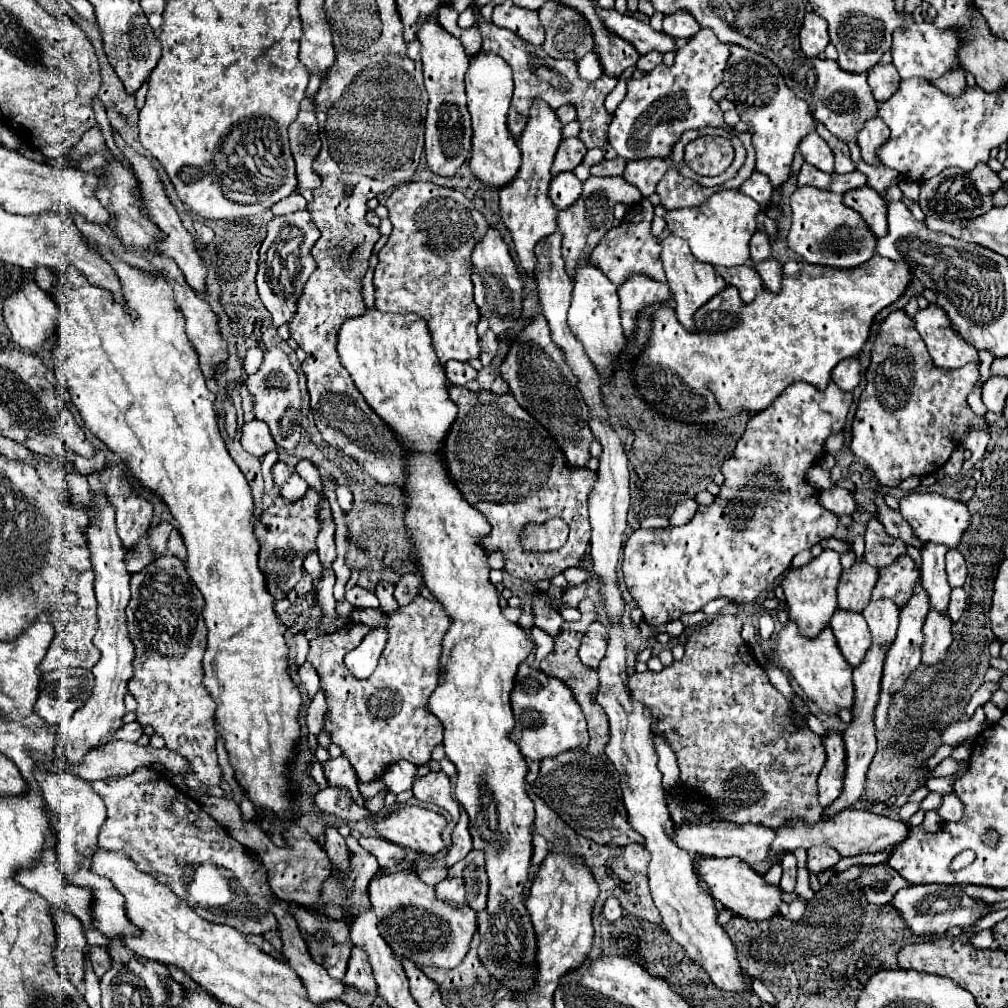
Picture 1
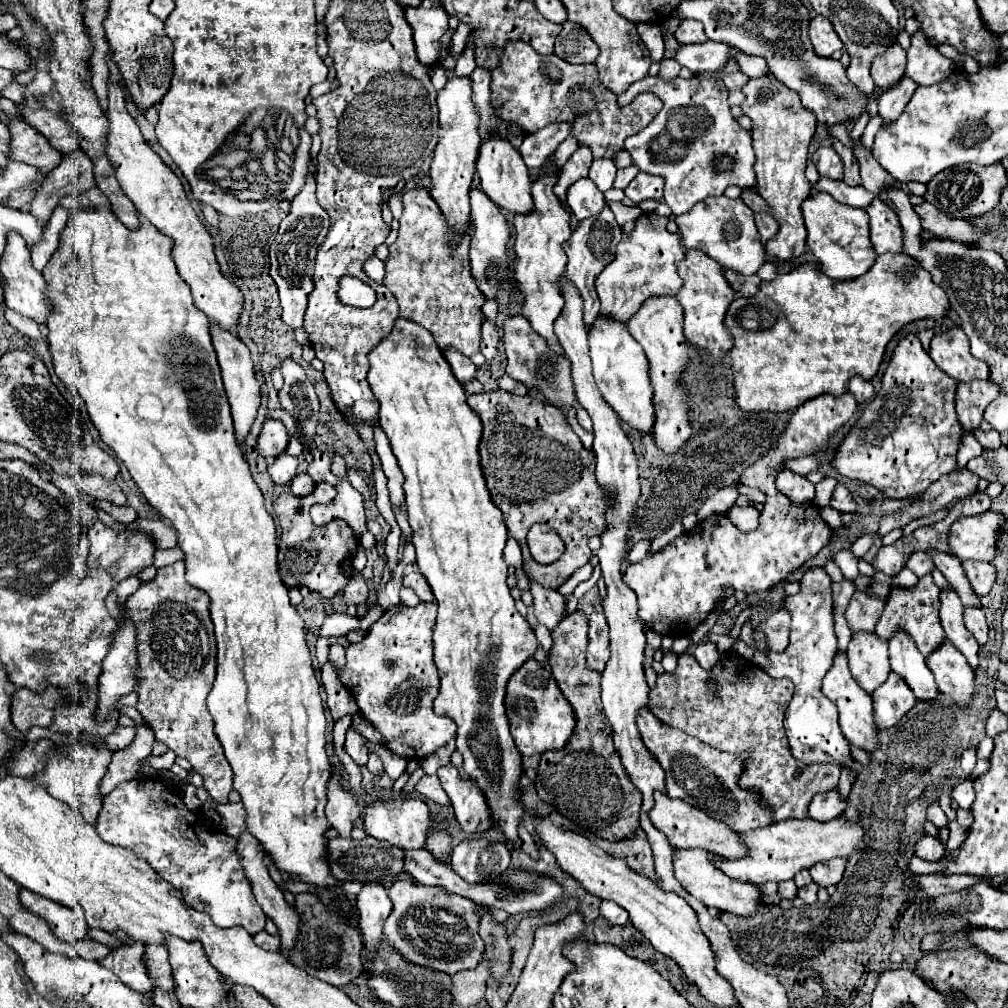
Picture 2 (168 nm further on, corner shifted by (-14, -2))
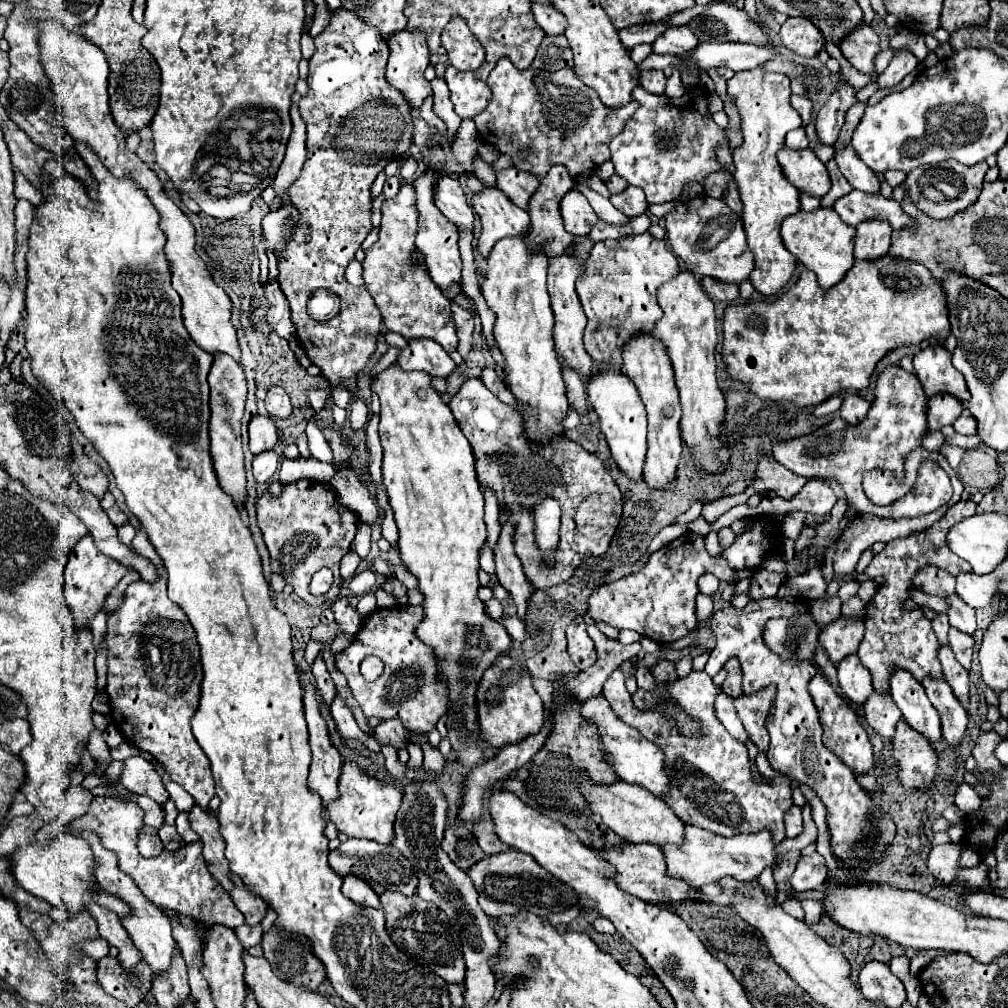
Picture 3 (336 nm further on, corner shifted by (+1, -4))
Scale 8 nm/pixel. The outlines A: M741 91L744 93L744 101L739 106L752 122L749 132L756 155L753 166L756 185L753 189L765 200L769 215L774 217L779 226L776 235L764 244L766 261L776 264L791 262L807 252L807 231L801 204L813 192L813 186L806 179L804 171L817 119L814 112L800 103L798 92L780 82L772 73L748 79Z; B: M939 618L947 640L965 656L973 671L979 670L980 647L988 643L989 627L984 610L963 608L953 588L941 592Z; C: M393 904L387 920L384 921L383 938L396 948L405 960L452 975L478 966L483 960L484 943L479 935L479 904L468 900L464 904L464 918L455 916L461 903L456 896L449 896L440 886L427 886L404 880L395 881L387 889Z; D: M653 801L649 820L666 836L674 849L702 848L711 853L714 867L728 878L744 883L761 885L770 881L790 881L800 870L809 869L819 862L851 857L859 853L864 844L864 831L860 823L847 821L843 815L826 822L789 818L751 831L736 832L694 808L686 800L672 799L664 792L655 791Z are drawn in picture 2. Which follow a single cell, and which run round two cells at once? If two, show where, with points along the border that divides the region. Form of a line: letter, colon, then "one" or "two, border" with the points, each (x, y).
A: one
B: two, border (965, 608), (962, 613), (963, 626), (980, 646)
C: one
D: two, border (737, 832), (736, 835), (746, 846), (745, 854), (733, 859), (716, 854), (712, 856)

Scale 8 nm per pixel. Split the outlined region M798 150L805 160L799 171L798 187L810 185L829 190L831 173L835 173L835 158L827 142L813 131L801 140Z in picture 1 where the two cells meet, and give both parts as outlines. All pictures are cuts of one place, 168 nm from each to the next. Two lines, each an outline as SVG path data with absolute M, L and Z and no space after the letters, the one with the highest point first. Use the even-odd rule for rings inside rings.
M815 131L807 134L801 140L798 150L804 160L818 170L827 173L835 173L835 158L827 142Z
M806 161L799 172L798 187L810 185L821 190L829 190L831 173L822 172Z

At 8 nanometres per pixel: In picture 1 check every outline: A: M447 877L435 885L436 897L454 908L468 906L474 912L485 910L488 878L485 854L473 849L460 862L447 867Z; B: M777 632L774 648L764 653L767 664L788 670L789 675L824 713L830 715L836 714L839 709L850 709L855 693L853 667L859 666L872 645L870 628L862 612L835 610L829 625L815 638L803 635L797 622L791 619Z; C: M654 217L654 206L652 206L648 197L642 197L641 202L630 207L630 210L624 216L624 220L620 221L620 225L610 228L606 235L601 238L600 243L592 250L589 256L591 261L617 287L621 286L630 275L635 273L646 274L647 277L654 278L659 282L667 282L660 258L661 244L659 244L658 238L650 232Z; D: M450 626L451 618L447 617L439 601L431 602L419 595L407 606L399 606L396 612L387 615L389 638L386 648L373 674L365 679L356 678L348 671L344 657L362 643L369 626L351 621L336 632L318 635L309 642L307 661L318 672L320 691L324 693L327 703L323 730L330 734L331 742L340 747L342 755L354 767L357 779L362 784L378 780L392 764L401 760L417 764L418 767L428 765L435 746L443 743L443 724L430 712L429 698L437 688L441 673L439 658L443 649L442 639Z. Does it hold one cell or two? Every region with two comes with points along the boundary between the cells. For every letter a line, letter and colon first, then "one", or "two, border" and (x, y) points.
A: one
B: two, border (829, 624), (842, 656), (853, 666)
C: one
D: one

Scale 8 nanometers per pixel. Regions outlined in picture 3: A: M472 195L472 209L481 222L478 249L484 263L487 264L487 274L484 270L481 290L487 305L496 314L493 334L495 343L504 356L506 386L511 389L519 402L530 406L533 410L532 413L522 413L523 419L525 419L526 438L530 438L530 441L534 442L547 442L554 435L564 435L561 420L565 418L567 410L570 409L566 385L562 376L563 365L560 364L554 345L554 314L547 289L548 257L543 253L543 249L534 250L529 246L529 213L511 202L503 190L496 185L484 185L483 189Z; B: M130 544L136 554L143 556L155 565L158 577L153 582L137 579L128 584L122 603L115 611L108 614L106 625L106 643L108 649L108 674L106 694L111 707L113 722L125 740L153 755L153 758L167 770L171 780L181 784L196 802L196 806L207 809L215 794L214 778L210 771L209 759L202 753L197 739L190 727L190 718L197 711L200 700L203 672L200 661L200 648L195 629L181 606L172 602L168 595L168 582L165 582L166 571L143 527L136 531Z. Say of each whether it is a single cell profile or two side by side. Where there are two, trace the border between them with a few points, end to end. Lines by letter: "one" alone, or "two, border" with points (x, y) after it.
A: two, border (527, 234), (519, 233), (499, 239), (490, 248), (484, 260)
B: one

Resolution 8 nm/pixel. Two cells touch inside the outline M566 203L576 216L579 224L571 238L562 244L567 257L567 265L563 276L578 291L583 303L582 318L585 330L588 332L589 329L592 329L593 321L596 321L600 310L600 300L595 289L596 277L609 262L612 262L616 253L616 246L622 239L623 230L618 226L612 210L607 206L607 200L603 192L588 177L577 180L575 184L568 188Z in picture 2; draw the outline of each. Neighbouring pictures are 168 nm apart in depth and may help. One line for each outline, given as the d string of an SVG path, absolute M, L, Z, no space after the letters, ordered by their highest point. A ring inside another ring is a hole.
M587 177L577 180L568 188L566 203L578 222L582 222L589 216L600 214L606 207L607 200L596 183Z
M606 205L600 214L589 216L579 222L571 238L562 244L567 257L567 265L563 276L576 287L576 291L578 291L582 300L582 318L587 332L592 329L593 321L596 321L600 310L600 300L595 289L596 277L609 262L612 262L616 253L616 246L622 239L622 235L622 228L618 226L612 210Z

